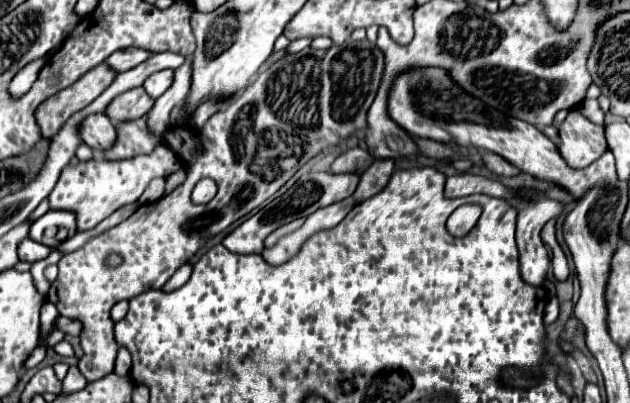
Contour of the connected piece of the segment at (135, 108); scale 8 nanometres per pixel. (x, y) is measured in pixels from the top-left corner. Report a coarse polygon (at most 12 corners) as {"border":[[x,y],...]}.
{"border":[[143,87],[117,95],[105,113],[113,123],[147,115],[153,99]]}

